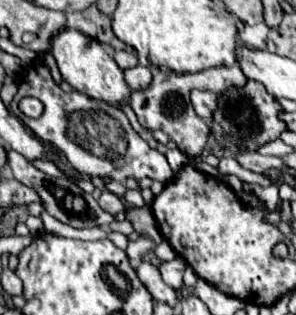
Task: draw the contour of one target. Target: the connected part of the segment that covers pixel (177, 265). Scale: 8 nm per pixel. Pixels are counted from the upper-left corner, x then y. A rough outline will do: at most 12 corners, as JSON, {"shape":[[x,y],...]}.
{"shape":[[180,258],[162,262],[162,280],[174,290],[182,290],[186,264]]}

